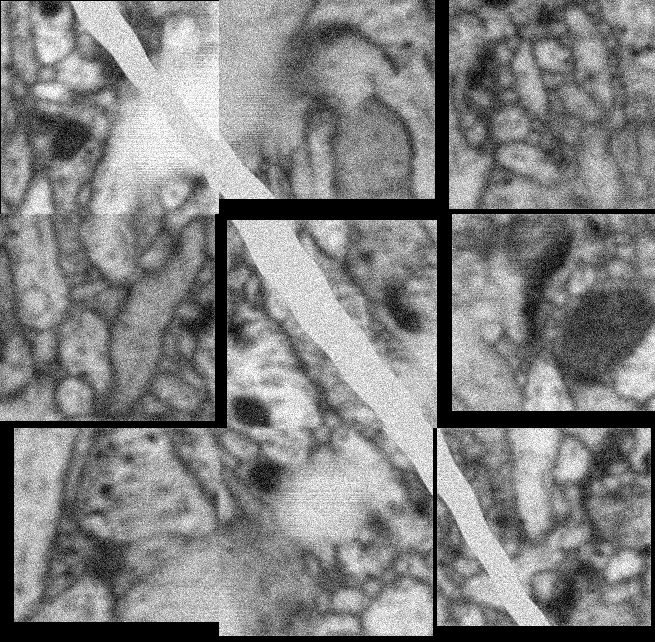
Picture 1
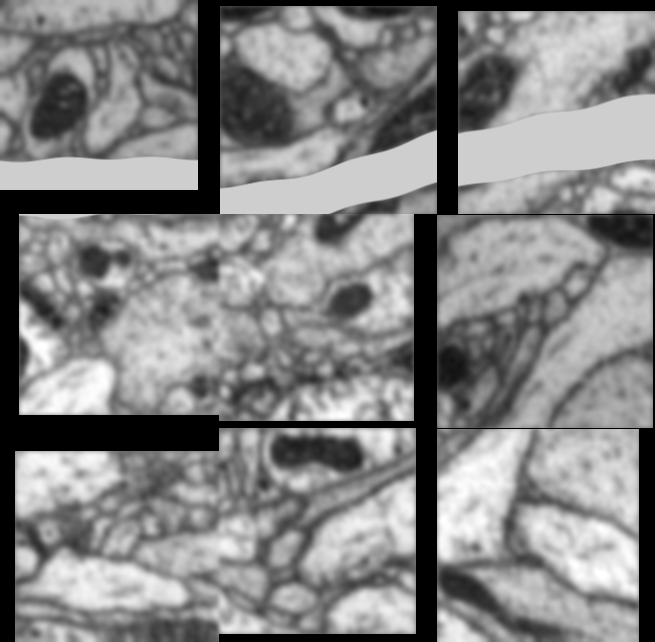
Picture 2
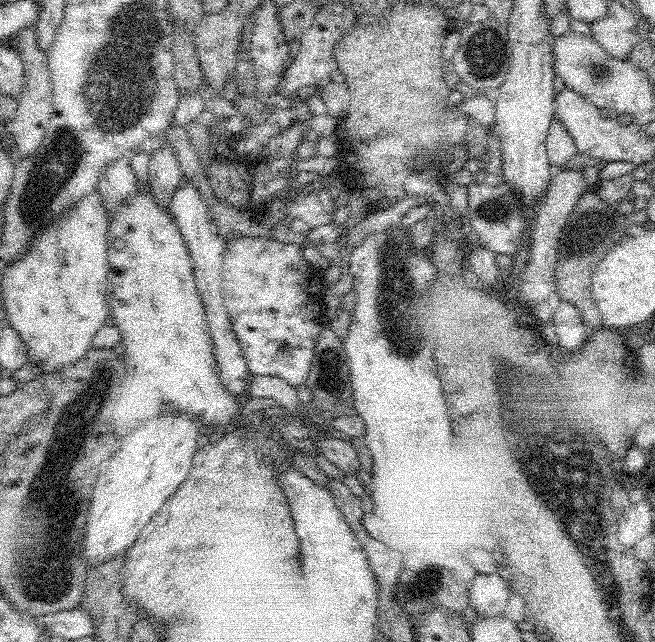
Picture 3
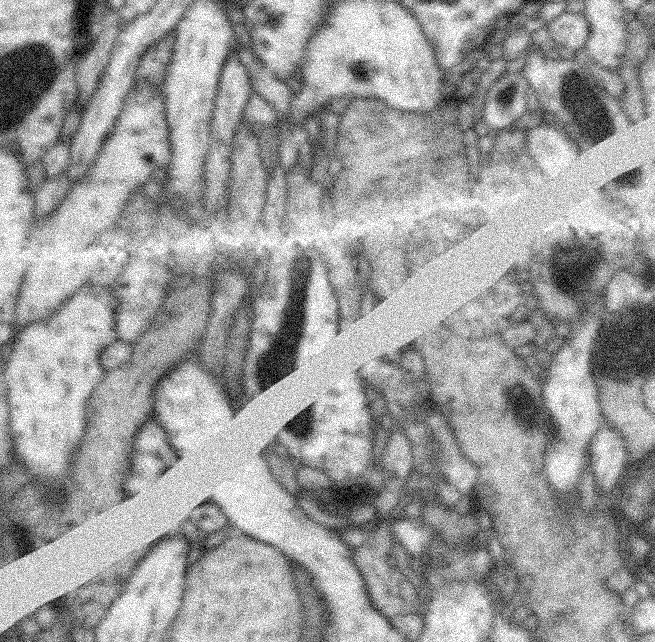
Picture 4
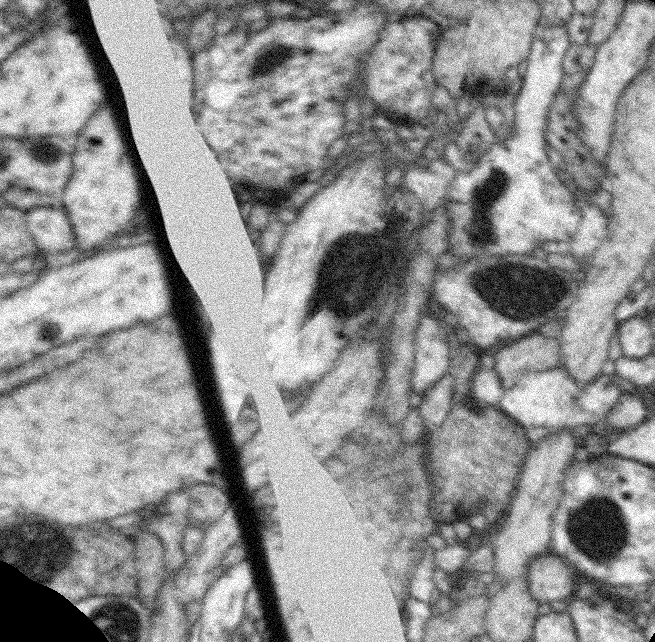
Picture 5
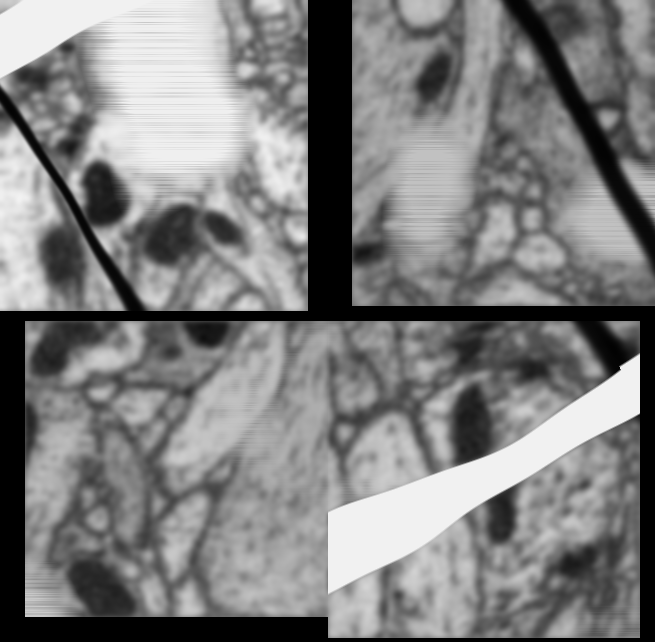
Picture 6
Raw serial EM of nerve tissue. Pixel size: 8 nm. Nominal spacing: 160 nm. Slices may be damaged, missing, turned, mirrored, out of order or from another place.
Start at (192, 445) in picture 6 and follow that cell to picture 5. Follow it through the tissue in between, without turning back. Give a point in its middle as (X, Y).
(106, 290)

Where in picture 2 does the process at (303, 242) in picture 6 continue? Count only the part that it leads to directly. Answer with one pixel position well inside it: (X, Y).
(117, 109)

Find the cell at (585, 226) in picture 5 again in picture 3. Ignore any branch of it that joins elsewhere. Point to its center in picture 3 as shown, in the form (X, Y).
(560, 148)

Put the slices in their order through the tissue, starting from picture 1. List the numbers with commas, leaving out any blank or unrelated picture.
1, 4, 2, 3, 5, 6

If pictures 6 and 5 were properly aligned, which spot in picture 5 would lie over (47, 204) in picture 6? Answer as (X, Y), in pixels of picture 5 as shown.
(374, 228)

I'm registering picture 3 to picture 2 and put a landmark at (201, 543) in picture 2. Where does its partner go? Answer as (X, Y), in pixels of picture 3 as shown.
(228, 110)

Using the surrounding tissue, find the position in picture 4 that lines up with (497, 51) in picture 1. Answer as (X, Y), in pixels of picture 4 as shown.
(499, 36)

